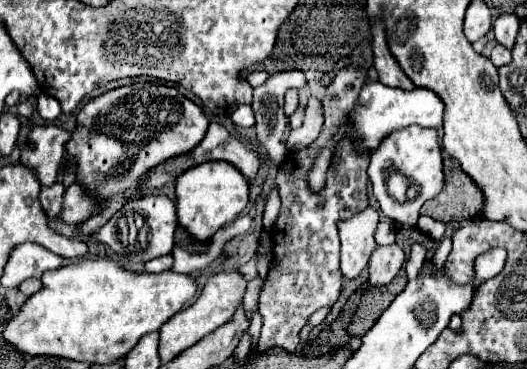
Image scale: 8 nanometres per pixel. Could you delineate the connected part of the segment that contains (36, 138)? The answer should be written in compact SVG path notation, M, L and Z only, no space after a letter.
M56 125L34 127L28 139L20 145L20 161L38 175L42 185L54 185L58 181L58 171L62 167L68 141L70 133Z

